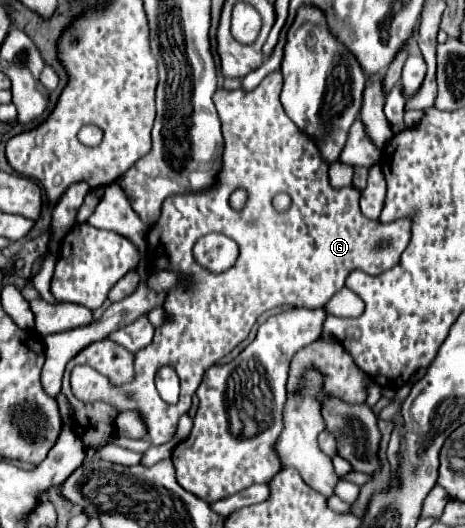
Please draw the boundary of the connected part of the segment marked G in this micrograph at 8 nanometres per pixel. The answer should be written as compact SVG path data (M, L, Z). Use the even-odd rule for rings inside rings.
M273 71L253 91L217 89L213 95L225 137L223 171L217 189L205 195L167 197L163 201L161 219L147 233L148 254L150 260L154 262L149 263L150 267L187 273L193 277L193 285L177 287L177 291L169 293L165 301L167 321L155 329L153 343L134 355L135 381L127 383L125 387L111 387L109 379L105 379L99 373L85 373L85 369L73 369L71 389L77 399L81 401L105 399L107 403L113 403L113 407L117 407L119 411L127 409L141 411L147 421L147 437L151 439L153 445L169 443L175 437L177 419L189 411L191 397L195 395L207 367L215 365L235 345L247 339L253 323L263 311L281 305L305 307L305 309L323 307L345 285L345 279L353 269L363 269L369 275L379 275L391 269L399 261L405 247L409 245L411 239L409 219L399 219L389 225L365 219L363 213L359 211L359 189L355 187L333 189L329 185L329 165L317 155L317 147L313 147L313 141L299 135L297 127L293 127L293 121L285 115L279 103L281 83L283 83L281 71ZM237 187L245 187L249 191L249 203L245 205L243 211L235 211L229 207L229 195ZM281 191L291 193L293 201L285 213L277 213L271 207L271 199ZM211 231L223 233L239 245L239 257L235 265L223 271L219 277L205 277L205 269L193 257L195 241ZM381 243L385 243L385 257L375 257ZM161 365L173 365L177 369L177 375L181 379L181 395L177 405L165 403L155 389L155 371Z

